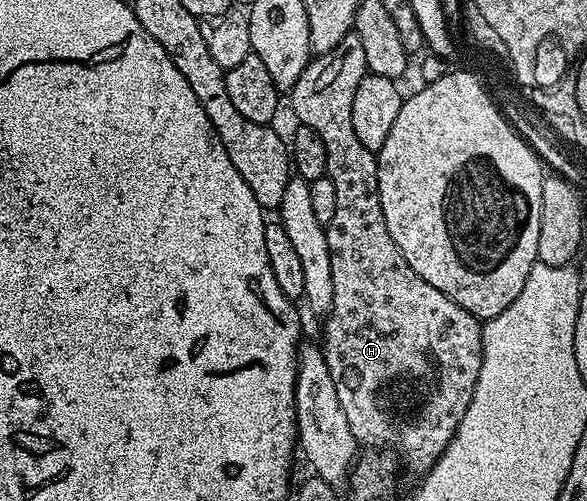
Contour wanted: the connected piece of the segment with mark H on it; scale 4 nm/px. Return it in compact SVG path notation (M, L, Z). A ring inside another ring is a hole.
M351 32L326 54L311 57L309 64L300 72L300 80L289 90L290 106L294 109L297 121L303 126L312 128L320 140L324 140L324 148L328 152L326 177L332 180L336 188L336 212L332 220L324 227L328 244L328 260L332 268L332 304L329 314L325 315L326 339L320 342L324 352L324 360L328 360L328 372L332 372L332 384L336 384L336 397L340 399L340 408L344 408L344 416L348 419L348 428L352 428L352 436L359 447L383 446L386 450L395 450L402 457L402 462L417 476L425 476L438 462L438 457L448 448L458 430L460 420L464 420L464 412L468 412L468 404L472 404L472 392L476 392L476 380L480 380L480 364L482 363L482 327L483 323L472 312L460 308L456 300L444 296L440 288L432 288L424 276L420 276L404 260L400 248L392 240L388 232L388 224L384 220L384 212L380 208L378 195L378 159L375 151L364 148L352 129L352 99L356 97L356 88L360 88L360 80L367 74L364 48L360 45L358 35Z

